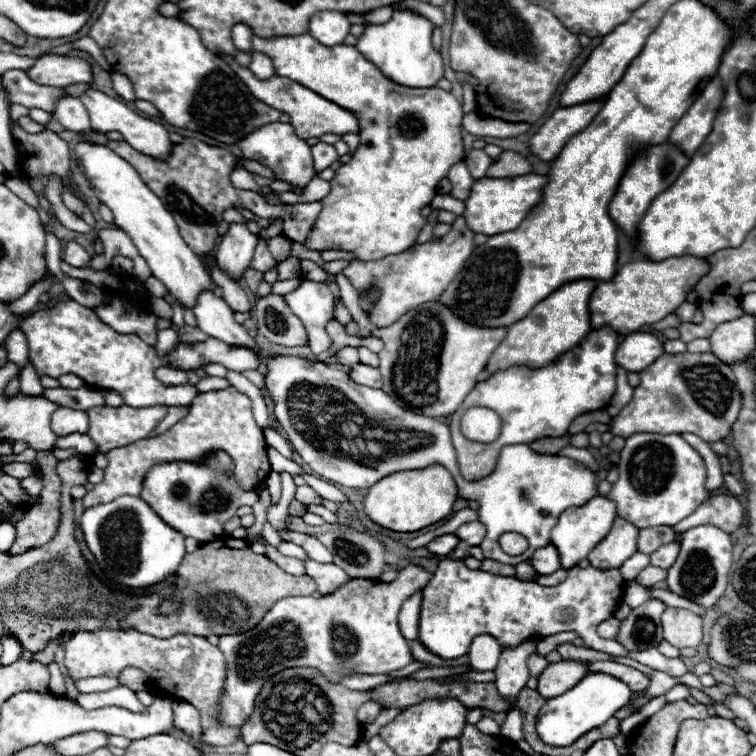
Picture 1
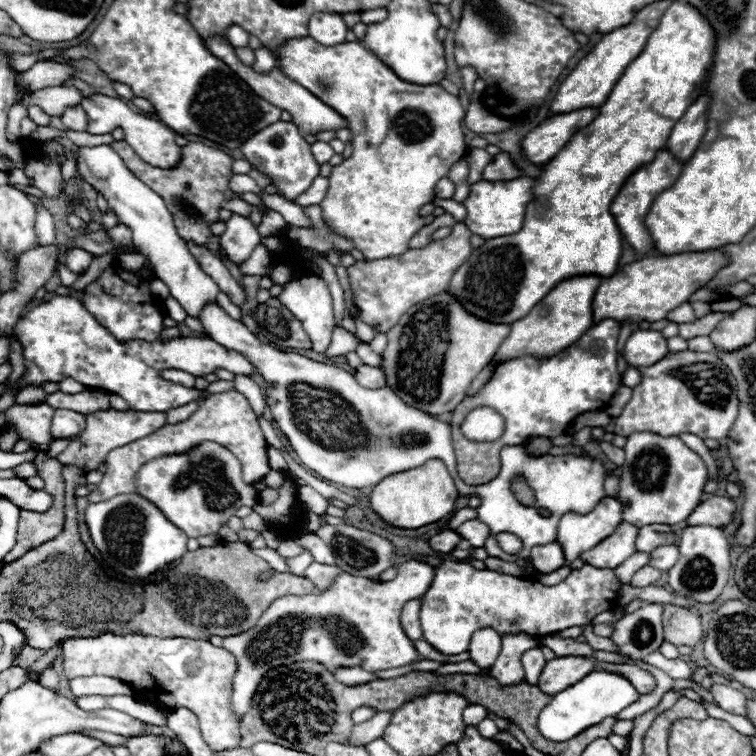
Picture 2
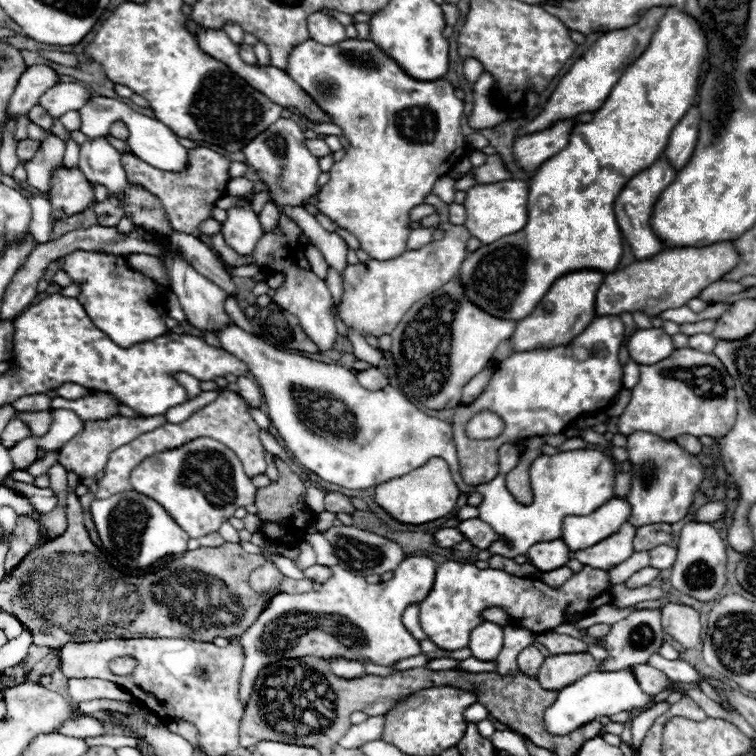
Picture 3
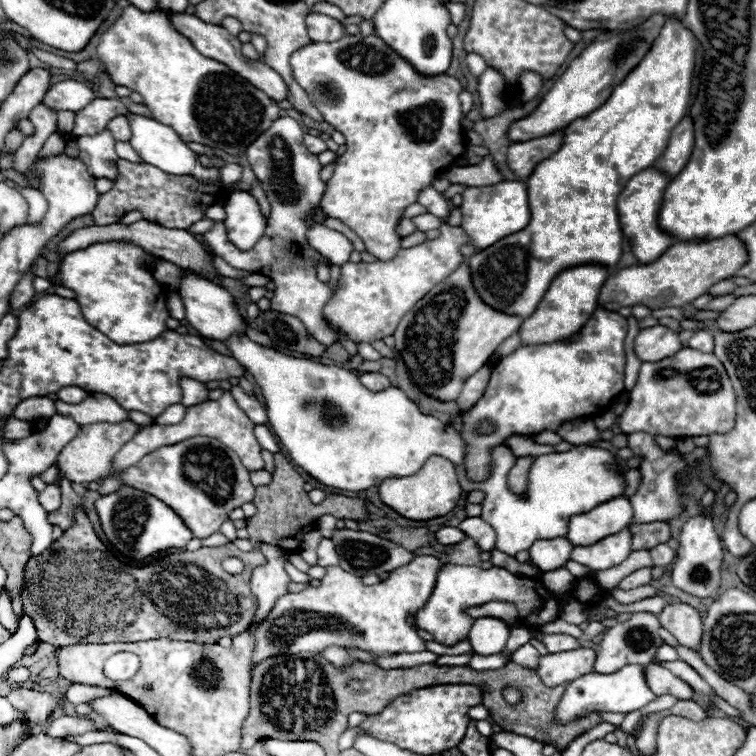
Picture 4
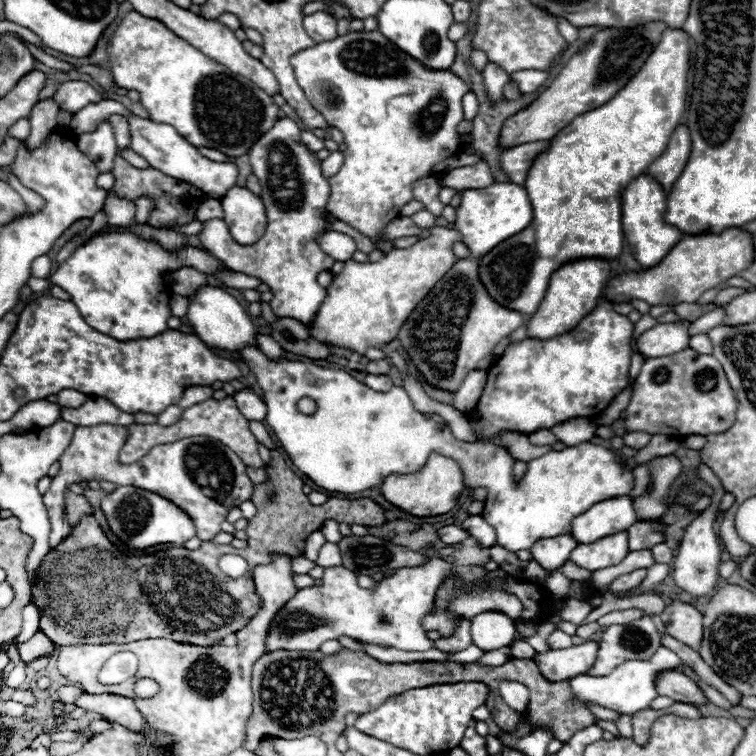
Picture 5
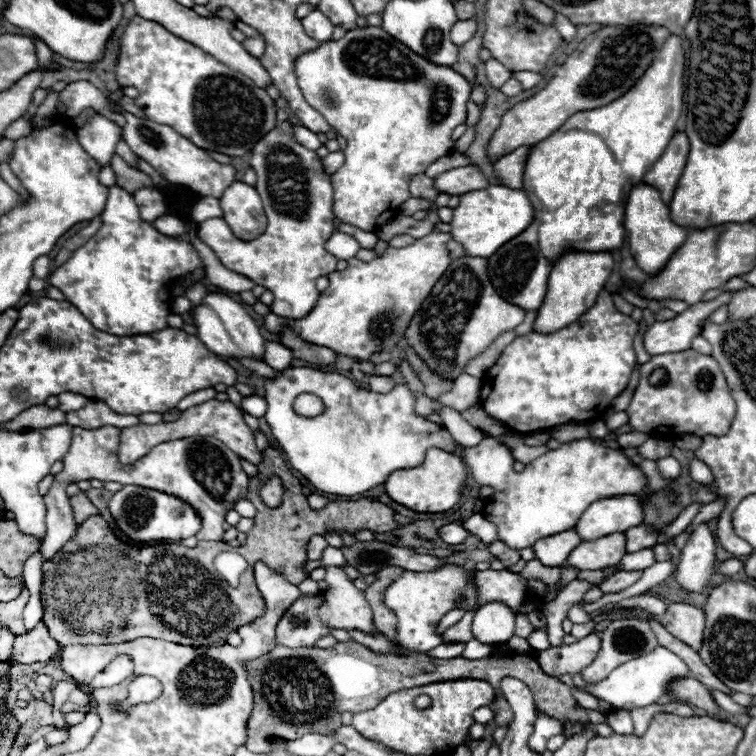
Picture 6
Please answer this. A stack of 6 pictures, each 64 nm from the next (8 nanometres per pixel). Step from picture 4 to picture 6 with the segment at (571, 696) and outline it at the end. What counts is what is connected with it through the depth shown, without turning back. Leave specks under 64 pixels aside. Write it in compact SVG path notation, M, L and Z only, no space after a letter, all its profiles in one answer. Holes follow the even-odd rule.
M658 646L652 654L646 654L644 658L634 658L628 660L624 664L620 664L608 678L596 682L596 684L588 684L580 674L572 676L572 682L576 688L608 702L614 710L634 710L634 708L644 708L648 704L654 704L662 694L666 694L666 686L668 686L668 678L676 678L676 676L688 676L690 670L688 666L668 648Z

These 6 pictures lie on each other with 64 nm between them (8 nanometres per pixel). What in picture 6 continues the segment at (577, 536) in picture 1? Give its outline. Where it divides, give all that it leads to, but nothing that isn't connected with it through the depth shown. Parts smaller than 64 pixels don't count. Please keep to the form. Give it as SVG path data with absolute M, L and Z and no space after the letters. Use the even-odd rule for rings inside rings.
M616 496L592 502L588 510L578 518L576 532L582 542L596 540L614 532L626 532L632 526L642 524L644 510L636 496Z

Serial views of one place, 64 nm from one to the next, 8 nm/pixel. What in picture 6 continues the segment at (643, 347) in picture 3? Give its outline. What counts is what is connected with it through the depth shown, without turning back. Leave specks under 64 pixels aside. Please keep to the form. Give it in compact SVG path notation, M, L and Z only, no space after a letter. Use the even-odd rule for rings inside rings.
M726 290L722 292L718 298L710 300L710 302L698 302L692 308L688 308L686 312L678 314L672 320L666 322L654 322L646 334L644 334L644 348L650 356L658 356L658 354L676 354L676 352L684 352L690 350L692 338L700 334L700 322L710 316L716 308L728 304L734 296L734 290Z

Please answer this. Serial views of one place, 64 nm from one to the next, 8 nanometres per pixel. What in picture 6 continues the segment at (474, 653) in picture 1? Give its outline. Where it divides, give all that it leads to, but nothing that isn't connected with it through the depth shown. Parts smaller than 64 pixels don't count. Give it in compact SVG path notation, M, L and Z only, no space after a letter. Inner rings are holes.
M490 602L474 614L472 636L490 646L506 644L514 636L514 618L516 614L512 614L508 606L500 606L500 602Z

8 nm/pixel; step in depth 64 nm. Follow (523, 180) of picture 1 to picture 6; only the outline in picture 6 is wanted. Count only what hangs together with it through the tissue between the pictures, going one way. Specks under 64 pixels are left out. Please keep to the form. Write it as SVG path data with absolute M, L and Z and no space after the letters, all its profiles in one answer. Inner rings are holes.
M496 184L484 190L462 194L460 204L454 208L454 218L450 226L454 240L464 246L468 256L488 258L488 254L496 252L498 246L512 240L516 234L524 232L532 224L532 220L534 220L534 210L526 192Z

